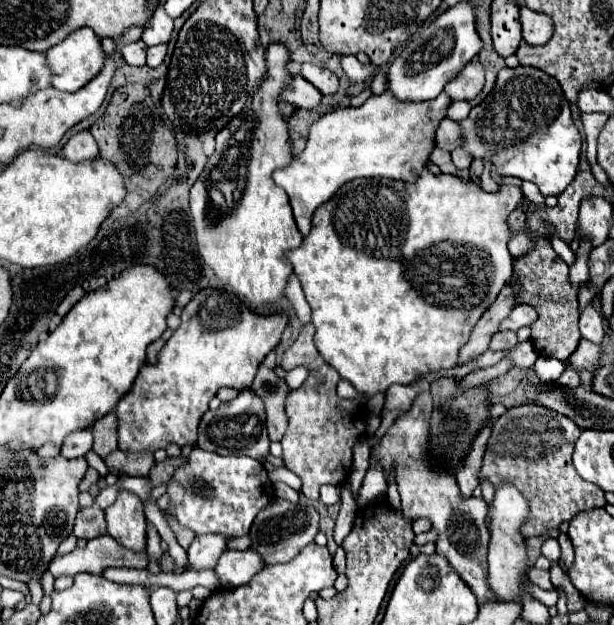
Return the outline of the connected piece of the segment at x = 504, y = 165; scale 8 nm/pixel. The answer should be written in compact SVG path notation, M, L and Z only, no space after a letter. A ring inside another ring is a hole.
M515 67L515 69L501 69L493 93L477 107L471 109L469 117L461 121L463 127L463 149L471 153L473 157L489 159L497 167L501 175L519 177L523 181L531 181L539 187L543 195L559 195L565 191L565 187L573 181L579 165L579 153L581 153L581 135L571 119L569 101L559 85L559 81L551 75L547 75L541 69L535 67Z

